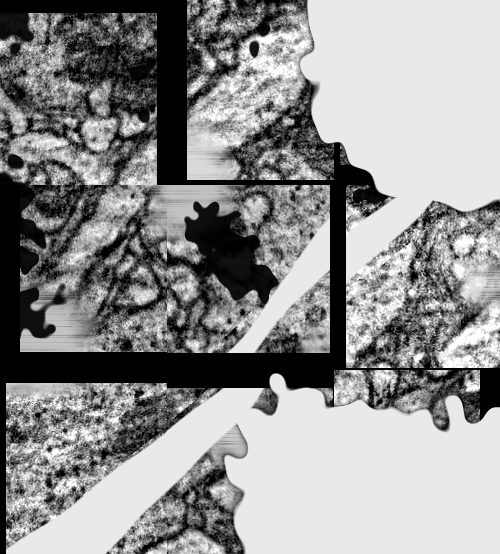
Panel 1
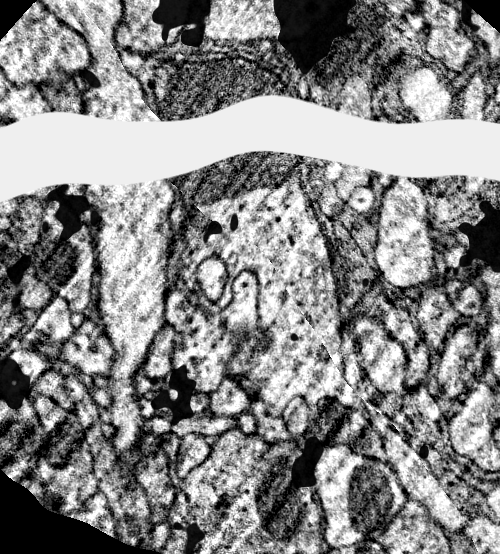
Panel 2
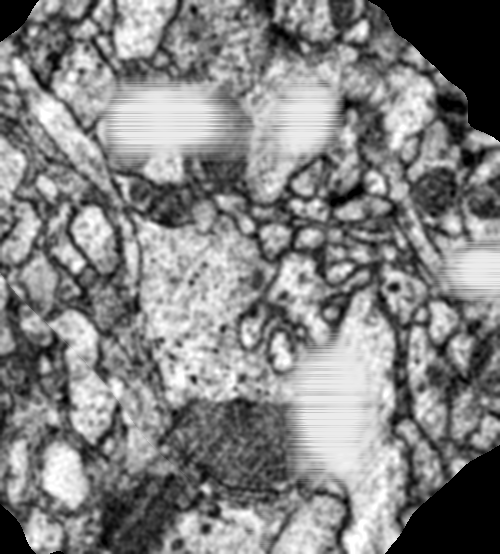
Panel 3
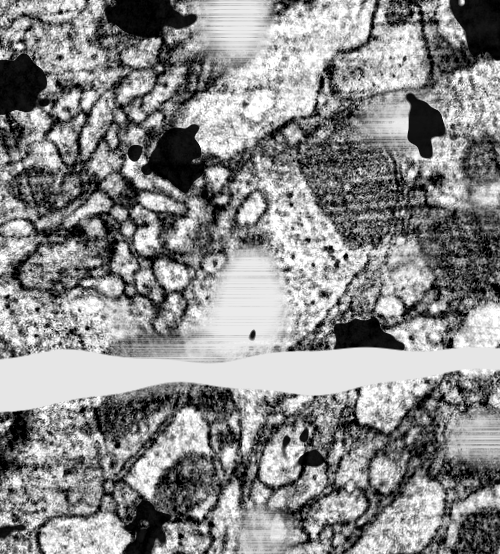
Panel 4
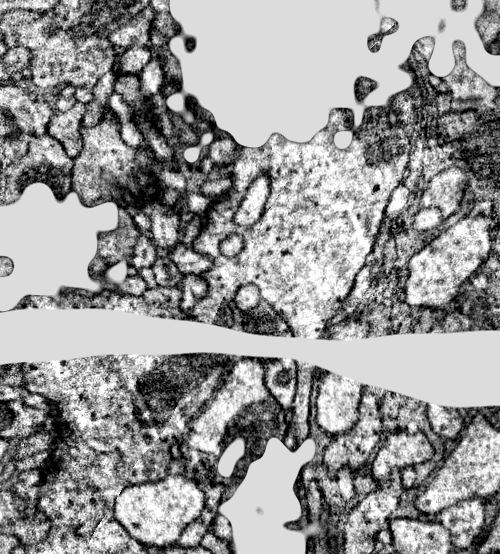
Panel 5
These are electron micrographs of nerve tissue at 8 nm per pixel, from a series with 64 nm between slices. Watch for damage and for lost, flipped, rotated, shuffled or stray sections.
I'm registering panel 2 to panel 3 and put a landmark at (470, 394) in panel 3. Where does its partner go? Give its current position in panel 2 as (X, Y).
(25, 246)

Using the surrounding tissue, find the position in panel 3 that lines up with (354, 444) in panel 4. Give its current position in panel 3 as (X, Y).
(55, 291)

